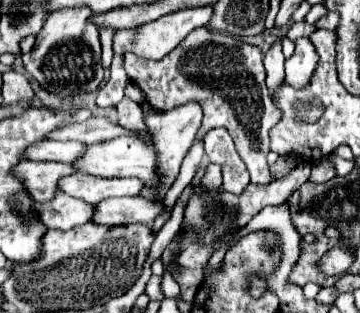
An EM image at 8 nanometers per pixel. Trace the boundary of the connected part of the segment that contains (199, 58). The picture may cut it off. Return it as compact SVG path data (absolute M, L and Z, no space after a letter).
M197 28L171 50L163 60L145 60L127 52L125 72L129 80L141 88L145 100L157 112L173 110L181 104L195 102L203 110L203 120L197 130L197 140L213 128L227 128L237 154L245 162L253 184L269 184L269 128L281 120L281 112L273 104L265 86L263 52L259 46L245 44L229 34L219 34L211 28Z

